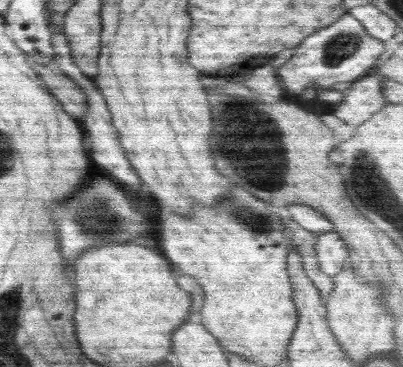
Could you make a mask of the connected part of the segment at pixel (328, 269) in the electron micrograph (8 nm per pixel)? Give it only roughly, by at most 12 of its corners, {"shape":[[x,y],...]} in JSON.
{"shape":[[335,231],[319,234],[321,271],[334,276],[348,264],[348,247]]}

